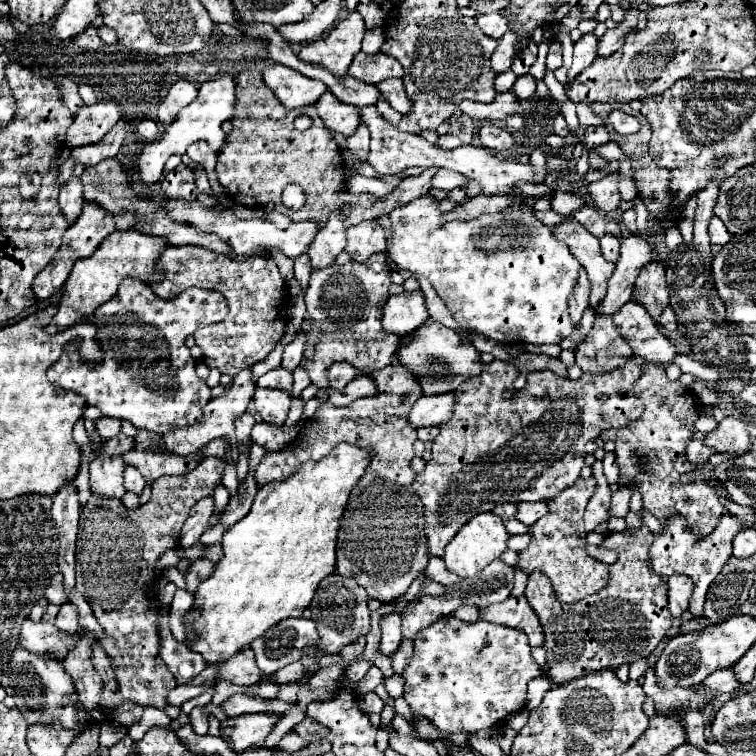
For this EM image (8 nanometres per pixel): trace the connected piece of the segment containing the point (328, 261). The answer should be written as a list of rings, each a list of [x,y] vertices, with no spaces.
[[[344,205],[338,211],[332,211],[328,221],[316,233],[312,245],[308,247],[308,257],[310,257],[312,269],[330,267],[336,261],[336,257],[344,251],[344,247],[346,247],[344,223],[346,223],[350,209],[352,209],[352,205]]]

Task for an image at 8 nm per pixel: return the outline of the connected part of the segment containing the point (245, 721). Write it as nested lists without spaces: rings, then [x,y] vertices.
[[[270,713],[230,717],[220,723],[220,731],[234,751],[244,751],[252,743],[264,743],[274,725],[280,721],[280,717],[282,715],[270,715]]]

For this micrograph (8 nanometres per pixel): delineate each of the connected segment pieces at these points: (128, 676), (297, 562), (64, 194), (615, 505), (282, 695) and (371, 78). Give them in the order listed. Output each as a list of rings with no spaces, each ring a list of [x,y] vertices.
[[[206,457],[190,473],[165,475],[153,481],[164,483],[156,483],[160,485],[151,501],[138,509],[126,509],[120,499],[102,499],[94,493],[82,507],[76,541],[76,589],[92,605],[98,623],[106,631],[108,641],[100,641],[100,645],[112,659],[122,697],[138,705],[166,709],[166,697],[176,687],[174,675],[158,657],[158,601],[146,589],[146,583],[152,577],[156,559],[166,549],[178,547],[180,529],[190,507],[198,499],[212,495],[222,473],[224,461],[220,457]]]
[[[338,443],[324,459],[316,463],[306,463],[292,477],[268,483],[258,489],[250,513],[228,531],[224,531],[224,557],[214,565],[212,575],[200,581],[194,593],[194,601],[200,613],[196,619],[190,619],[188,615],[184,621],[186,643],[192,651],[202,653],[206,663],[224,663],[240,649],[248,647],[254,639],[262,637],[278,621],[288,617],[302,617],[302,611],[310,605],[318,583],[326,575],[334,573],[338,523],[346,507],[348,495],[362,477],[368,463],[370,451],[358,449],[350,443]]]
[[[70,177],[68,183],[60,187],[60,197],[58,203],[62,207],[62,213],[68,217],[68,223],[74,223],[74,219],[80,215],[84,197],[82,197],[82,181],[80,177]]]
[[[620,487],[620,489],[612,495],[608,513],[610,513],[610,515],[620,515],[620,517],[624,517],[624,515],[630,511],[628,505],[630,505],[630,489],[628,489],[628,487]]]
[[[301,682],[280,685],[277,698],[282,701],[290,701],[292,703],[296,703],[298,689],[300,689],[301,685]]]
[[[360,51],[354,57],[354,63],[350,65],[348,75],[356,77],[356,79],[360,79],[364,83],[378,85],[382,79],[402,77],[402,65],[394,57],[388,57],[384,53],[366,55],[366,53]]]

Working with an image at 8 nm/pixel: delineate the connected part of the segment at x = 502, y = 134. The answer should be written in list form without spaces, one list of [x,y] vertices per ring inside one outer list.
[[[486,123],[480,133],[478,133],[480,145],[492,151],[508,151],[514,147],[514,139],[510,135],[510,131],[506,131],[504,127],[496,127],[494,123]]]

